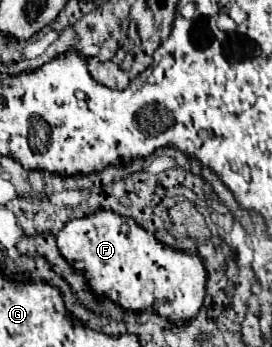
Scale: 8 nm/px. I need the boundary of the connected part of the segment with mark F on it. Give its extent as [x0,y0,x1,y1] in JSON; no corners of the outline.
[56,210,206,328]

